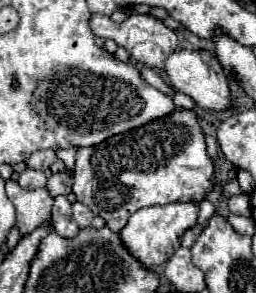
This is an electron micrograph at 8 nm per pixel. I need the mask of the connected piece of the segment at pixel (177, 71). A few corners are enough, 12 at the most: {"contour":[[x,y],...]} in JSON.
{"contour":[[174,51],[172,85],[202,109],[232,109],[228,77],[210,51]]}

